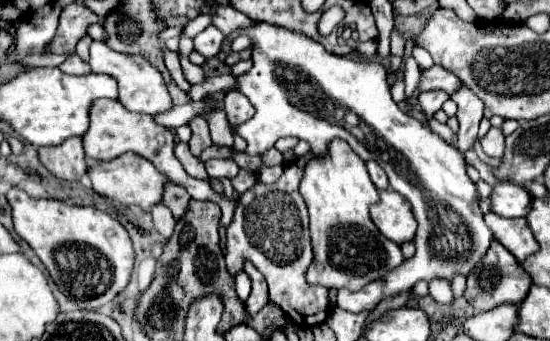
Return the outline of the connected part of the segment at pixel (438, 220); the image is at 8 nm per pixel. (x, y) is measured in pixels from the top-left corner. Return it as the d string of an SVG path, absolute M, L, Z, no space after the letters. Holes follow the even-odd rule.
M268 23L236 31L227 39L233 41L238 35L252 37L254 65L247 73L236 77L234 85L256 109L256 117L244 125L232 127L234 135L246 139L246 153L262 155L274 147L280 137L296 137L310 145L314 157L326 157L330 141L342 139L360 159L374 159L382 165L392 191L410 201L414 219L418 221L414 237L416 255L356 293L340 289L338 307L350 313L372 311L382 299L408 293L418 281L430 283L444 279L450 283L454 275L468 277L494 241L494 235L484 223L484 215L476 211L480 201L478 187L466 173L462 153L432 129L400 111L392 101L386 69L376 61L338 57L300 33ZM288 69L294 69L296 75L288 75Z

